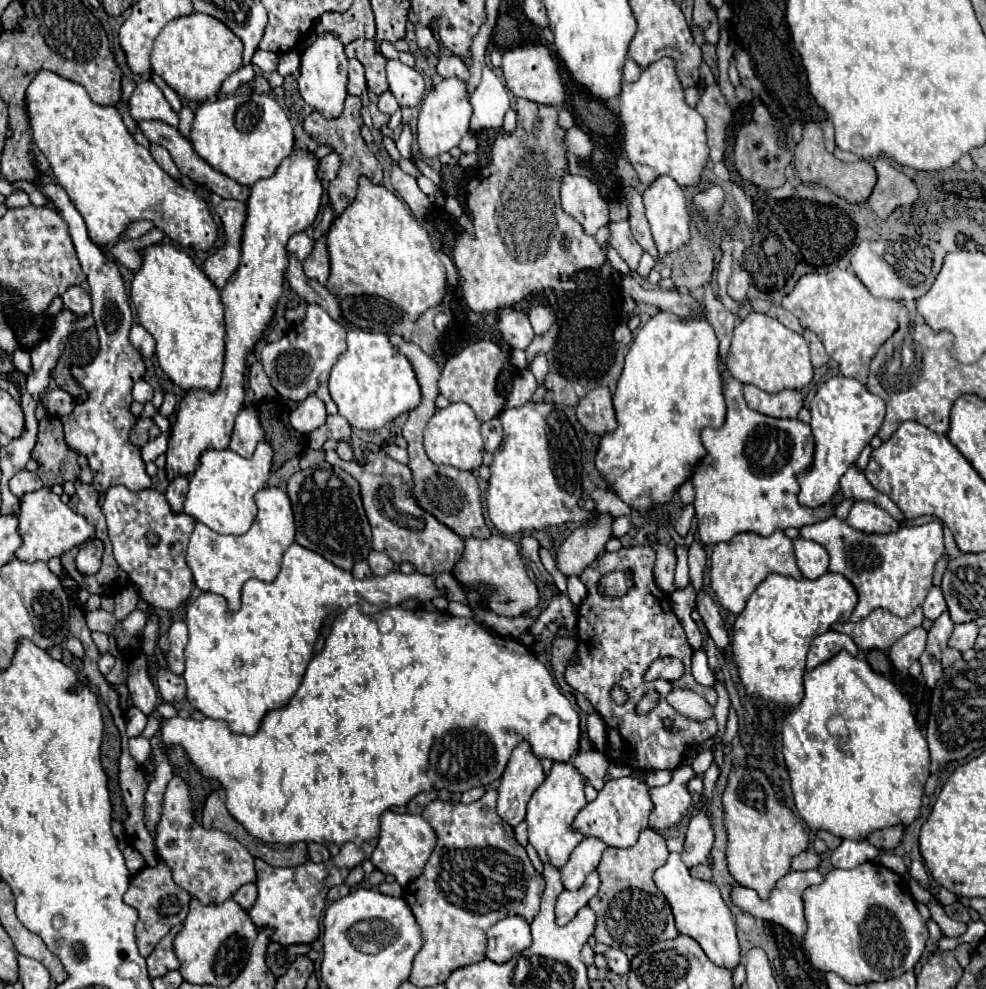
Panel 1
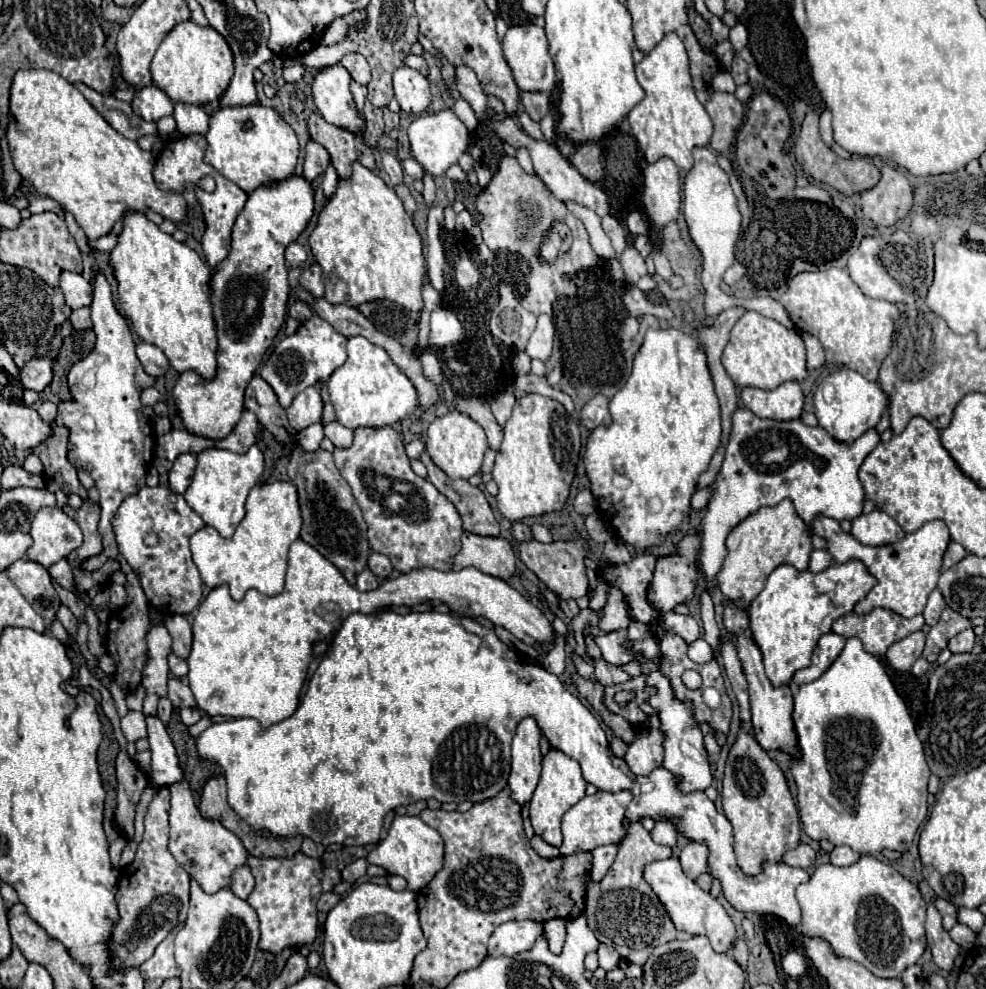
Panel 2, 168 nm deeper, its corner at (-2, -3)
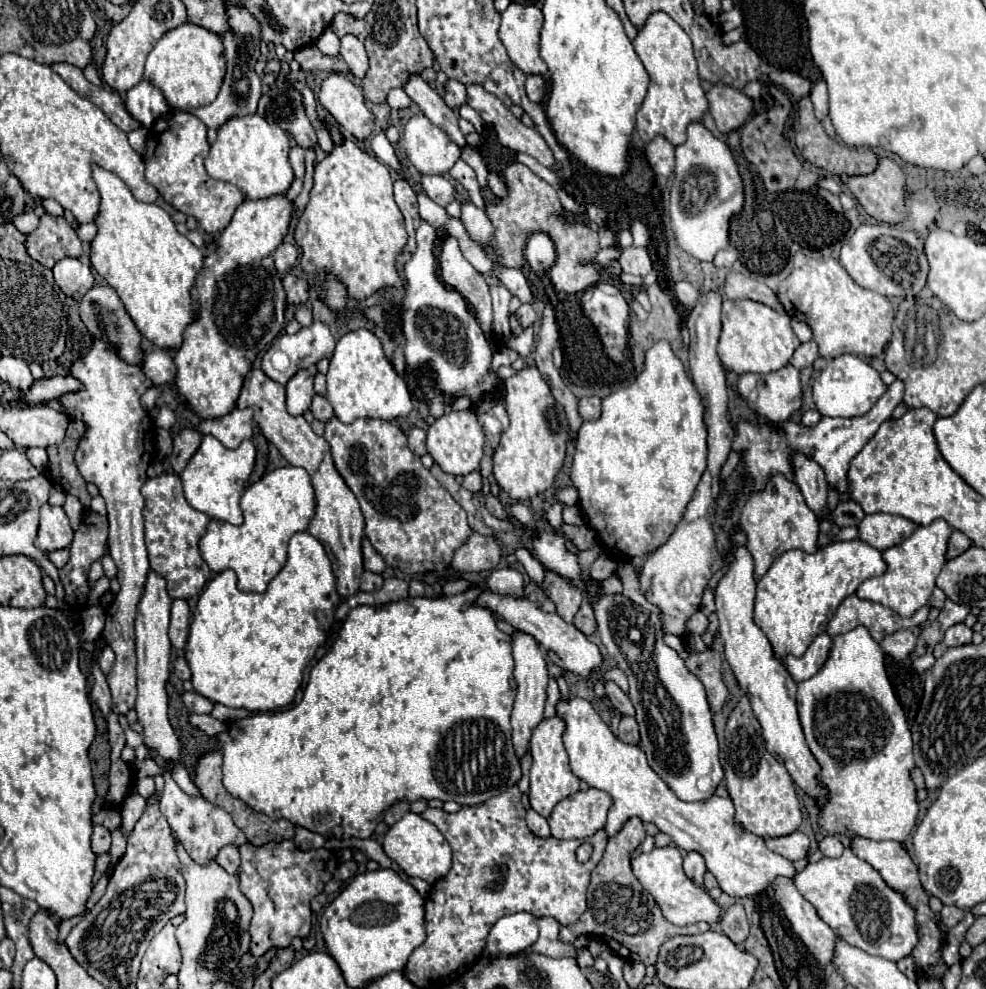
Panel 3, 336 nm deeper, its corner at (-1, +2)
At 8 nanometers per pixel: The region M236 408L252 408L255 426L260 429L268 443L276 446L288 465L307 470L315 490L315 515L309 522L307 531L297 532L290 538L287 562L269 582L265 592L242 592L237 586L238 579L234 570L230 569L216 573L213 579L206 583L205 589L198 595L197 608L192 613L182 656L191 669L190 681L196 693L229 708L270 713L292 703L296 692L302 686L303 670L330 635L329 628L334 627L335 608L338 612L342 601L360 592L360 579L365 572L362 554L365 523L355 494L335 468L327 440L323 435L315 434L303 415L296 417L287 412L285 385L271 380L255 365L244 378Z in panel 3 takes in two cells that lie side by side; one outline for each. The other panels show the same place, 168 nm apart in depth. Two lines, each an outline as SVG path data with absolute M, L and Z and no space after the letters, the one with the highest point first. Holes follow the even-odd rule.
M258 365L253 366L245 376L236 408L252 408L255 426L260 429L268 443L276 446L288 465L304 468L311 476L316 508L306 532L317 538L327 551L341 602L355 596L360 592L360 579L365 572L362 554L365 523L355 494L335 468L327 440L323 435L315 434L303 415L296 417L287 412L285 385L271 380Z
M297 532L290 538L288 544L288 557L285 566L279 571L279 574L269 582L267 590L265 592L242 592L237 586L238 579L236 578L234 570L223 570L223 572L216 573L213 579L209 580L205 585L205 589L198 595L197 608L192 613L189 634L187 637L187 643L183 649L182 656L185 657L189 669L192 672L191 682L196 690L196 693L201 694L204 698L208 698L211 702L216 704L222 704L229 708L239 708L249 711L258 711L259 713L270 713L281 710L282 707L292 703L295 698L296 692L302 686L301 680L303 680L303 670L310 660L315 657L315 653L318 648L325 643L326 638L330 635L329 628L334 627L336 617L333 618L333 612L338 612L341 598L336 589L336 580L333 574L332 565L327 556L327 551L323 547L323 544L317 540L314 536L311 536L309 532Z

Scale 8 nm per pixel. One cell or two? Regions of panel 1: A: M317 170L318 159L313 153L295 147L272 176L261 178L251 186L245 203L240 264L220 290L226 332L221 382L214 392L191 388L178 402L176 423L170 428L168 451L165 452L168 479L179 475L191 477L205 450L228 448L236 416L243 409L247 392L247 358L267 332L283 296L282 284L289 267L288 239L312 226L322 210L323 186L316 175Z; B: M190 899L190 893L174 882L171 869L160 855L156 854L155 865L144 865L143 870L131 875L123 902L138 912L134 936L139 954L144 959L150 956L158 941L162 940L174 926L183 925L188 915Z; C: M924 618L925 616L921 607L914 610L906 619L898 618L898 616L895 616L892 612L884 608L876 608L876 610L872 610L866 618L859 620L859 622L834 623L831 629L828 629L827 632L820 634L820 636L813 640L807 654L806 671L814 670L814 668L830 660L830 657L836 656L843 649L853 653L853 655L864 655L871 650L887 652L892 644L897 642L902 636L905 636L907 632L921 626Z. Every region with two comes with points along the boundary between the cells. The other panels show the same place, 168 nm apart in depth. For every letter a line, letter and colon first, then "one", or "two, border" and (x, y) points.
A: one
B: one
C: two, border (831, 629), (845, 633), (853, 641), (860, 653)

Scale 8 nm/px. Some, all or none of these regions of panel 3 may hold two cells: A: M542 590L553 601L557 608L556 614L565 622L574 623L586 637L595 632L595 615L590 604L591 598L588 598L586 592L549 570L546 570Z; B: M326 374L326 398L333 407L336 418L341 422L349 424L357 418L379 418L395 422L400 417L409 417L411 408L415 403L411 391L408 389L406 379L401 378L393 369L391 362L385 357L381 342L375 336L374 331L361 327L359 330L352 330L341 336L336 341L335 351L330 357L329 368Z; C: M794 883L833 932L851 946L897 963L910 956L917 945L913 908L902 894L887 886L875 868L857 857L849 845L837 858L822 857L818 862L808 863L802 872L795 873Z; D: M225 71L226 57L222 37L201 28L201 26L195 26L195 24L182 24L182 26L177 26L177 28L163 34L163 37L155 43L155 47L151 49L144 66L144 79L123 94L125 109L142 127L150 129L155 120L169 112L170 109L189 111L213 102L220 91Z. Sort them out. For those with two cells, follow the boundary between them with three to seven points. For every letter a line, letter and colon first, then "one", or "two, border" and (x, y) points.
A: two, border (586, 595), (581, 600), (579, 608), (573, 616), (574, 622)
B: one
C: one
D: two, border (144, 79), (148, 79), (162, 93), (170, 108)

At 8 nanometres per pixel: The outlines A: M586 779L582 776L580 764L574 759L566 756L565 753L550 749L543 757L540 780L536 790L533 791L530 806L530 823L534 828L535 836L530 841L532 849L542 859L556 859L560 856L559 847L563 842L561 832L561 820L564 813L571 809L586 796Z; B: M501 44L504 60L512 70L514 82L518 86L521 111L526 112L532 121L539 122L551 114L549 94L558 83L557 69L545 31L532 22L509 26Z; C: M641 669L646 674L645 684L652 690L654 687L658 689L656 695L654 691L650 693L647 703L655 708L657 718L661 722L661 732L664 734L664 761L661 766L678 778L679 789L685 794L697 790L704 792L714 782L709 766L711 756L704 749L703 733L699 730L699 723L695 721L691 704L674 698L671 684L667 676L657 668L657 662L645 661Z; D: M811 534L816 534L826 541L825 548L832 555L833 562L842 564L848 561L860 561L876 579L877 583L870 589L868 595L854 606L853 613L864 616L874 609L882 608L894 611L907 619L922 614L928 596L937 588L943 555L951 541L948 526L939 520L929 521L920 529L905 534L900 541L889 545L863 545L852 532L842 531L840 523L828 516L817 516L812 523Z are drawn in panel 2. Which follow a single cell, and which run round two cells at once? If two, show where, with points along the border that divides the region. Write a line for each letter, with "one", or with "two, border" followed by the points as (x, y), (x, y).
A: two, border (535, 835), (538, 834), (546, 842), (558, 848)
B: two, border (519, 92), (540, 91), (548, 94)
C: one
D: one

